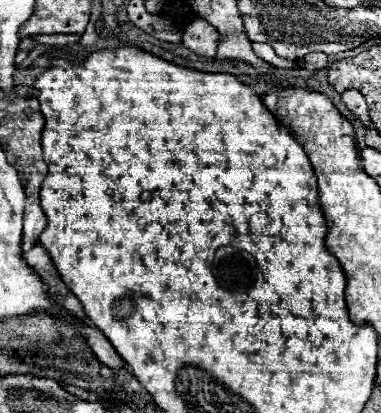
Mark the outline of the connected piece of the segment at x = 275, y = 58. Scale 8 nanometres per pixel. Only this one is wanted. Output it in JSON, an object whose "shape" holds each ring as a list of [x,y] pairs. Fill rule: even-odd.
{"shape":[[[255,42],[253,43],[253,51],[258,57],[274,66],[282,66],[282,68],[294,66],[294,62],[288,62],[288,60],[279,57],[269,44]]]}

